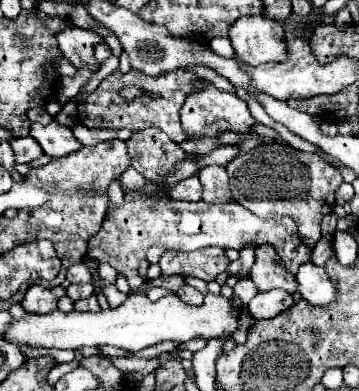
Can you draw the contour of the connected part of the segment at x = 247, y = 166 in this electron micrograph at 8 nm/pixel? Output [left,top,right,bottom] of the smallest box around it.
[227,143,343,247]

